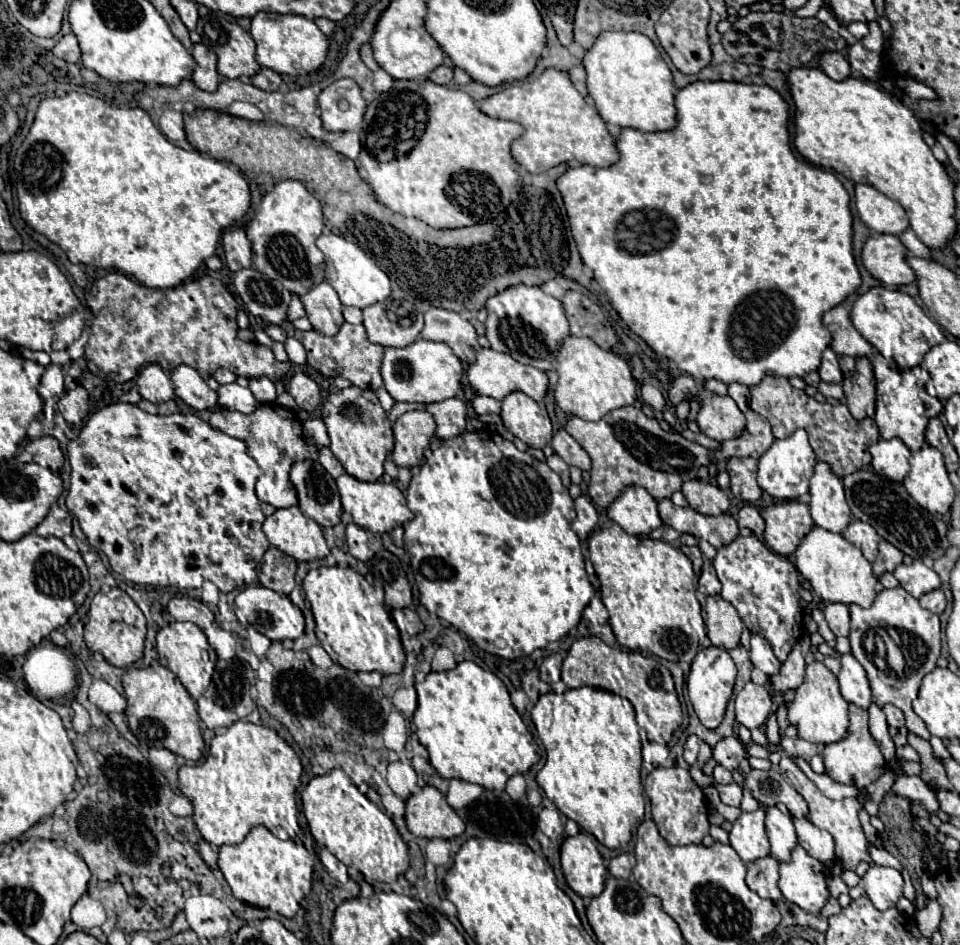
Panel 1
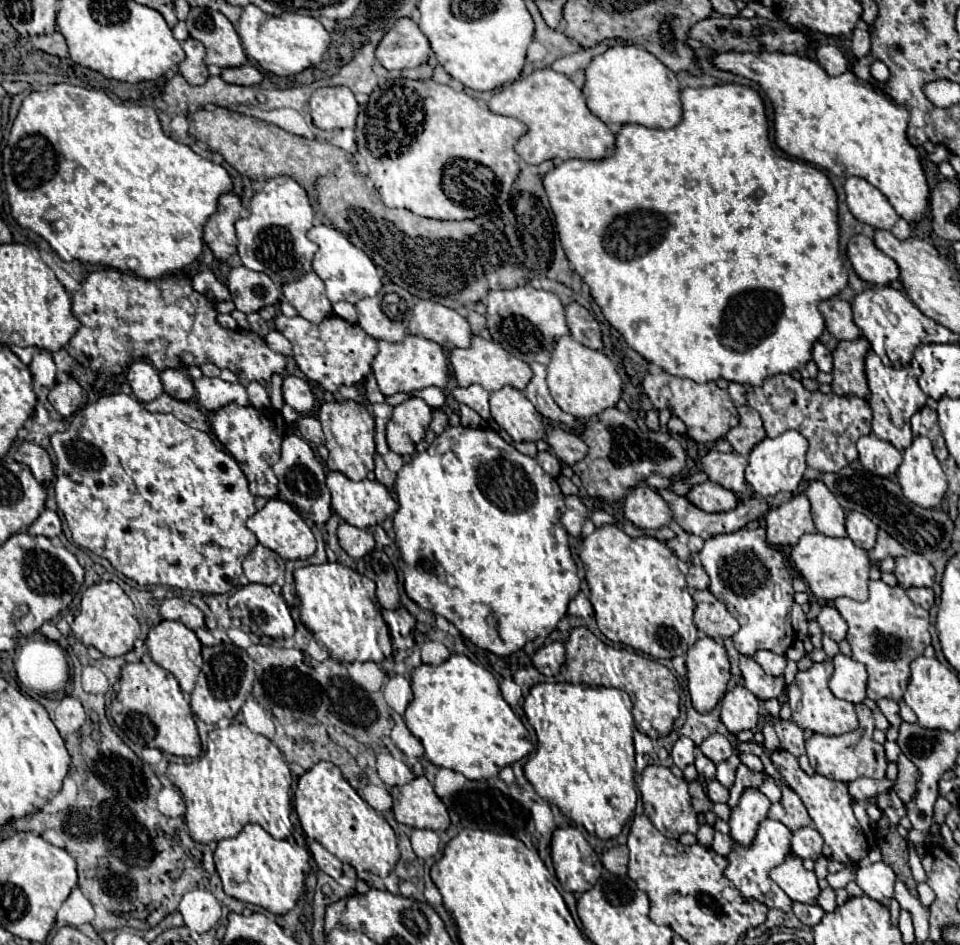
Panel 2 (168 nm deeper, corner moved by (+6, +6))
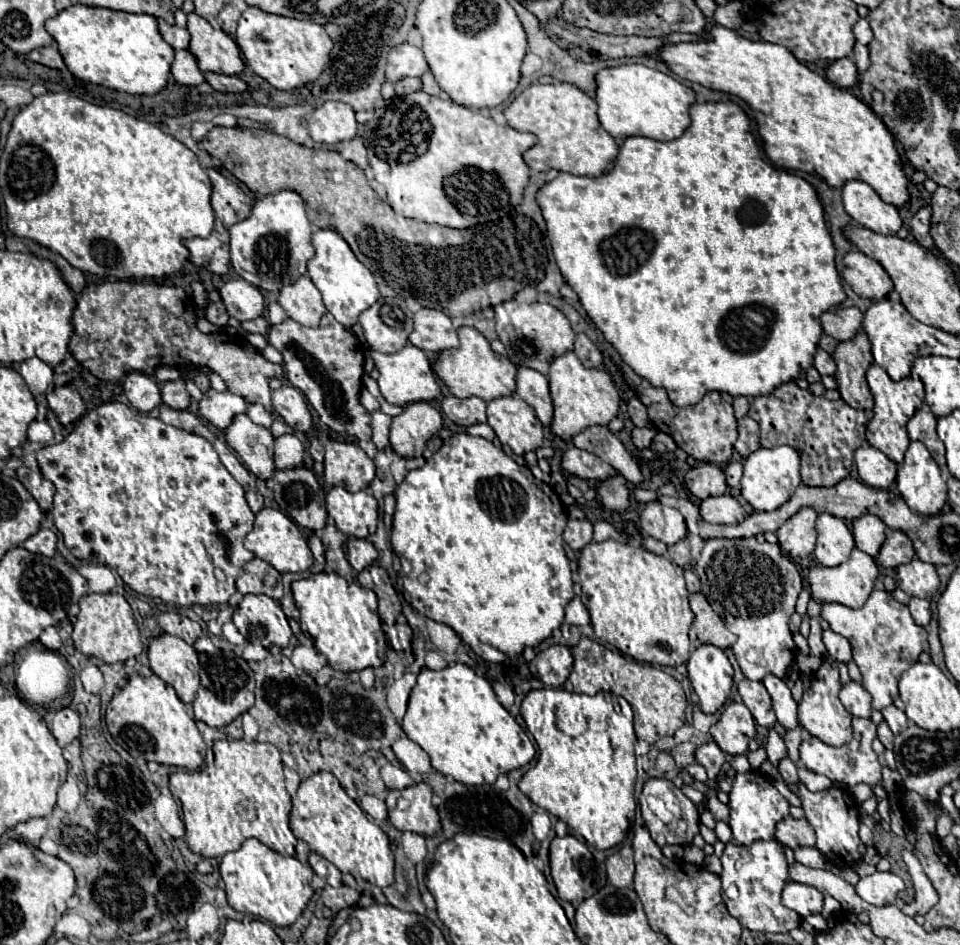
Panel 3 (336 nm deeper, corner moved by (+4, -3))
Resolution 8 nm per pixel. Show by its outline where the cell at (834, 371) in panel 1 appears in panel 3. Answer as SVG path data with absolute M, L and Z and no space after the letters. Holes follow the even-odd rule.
M824 349L816 351L816 355L814 355L814 367L818 369L820 375L834 375L836 373L836 363L832 361L832 357Z

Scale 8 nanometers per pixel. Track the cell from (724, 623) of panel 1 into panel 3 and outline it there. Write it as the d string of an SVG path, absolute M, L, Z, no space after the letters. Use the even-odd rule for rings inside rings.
M702 593L690 595L690 609L696 615L694 627L696 627L696 635L698 635L700 643L710 643L720 649L732 647L736 643L736 635L726 629L724 621L720 619L718 613L712 611L712 607L708 605L708 601Z

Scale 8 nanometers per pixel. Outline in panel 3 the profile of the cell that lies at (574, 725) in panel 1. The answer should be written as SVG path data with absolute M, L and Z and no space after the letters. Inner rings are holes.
M536 689L530 691L520 709L528 731L538 743L538 761L524 773L518 787L538 807L562 819L574 833L596 849L612 849L624 839L629 831L628 813L636 809L634 781L636 781L636 758L634 743L636 735L632 727L632 709L624 697L612 697L606 693L580 695L566 689Z

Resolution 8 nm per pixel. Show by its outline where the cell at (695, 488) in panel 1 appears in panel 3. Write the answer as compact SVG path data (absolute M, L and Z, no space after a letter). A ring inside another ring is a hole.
M720 495L720 497L708 497L700 501L700 515L708 523L734 525L744 521L746 511L732 495Z

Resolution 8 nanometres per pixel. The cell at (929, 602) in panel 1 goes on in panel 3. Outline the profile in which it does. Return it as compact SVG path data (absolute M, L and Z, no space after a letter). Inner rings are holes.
M912 597L910 603L908 603L908 609L914 617L914 621L922 627L926 627L930 623L930 617L932 617L932 611L930 611L930 603L928 599L918 599L918 597Z

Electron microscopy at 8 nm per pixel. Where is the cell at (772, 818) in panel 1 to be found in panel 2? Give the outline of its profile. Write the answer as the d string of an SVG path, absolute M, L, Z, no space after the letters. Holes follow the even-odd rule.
M766 818L760 824L758 834L748 848L742 848L734 842L732 852L726 856L728 866L726 866L724 876L734 884L734 888L738 890L738 894L742 898L756 900L756 902L760 902L768 908L776 908L780 912L790 912L792 910L792 900L778 888L778 884L774 884L774 880L770 880L770 870L774 866L782 864L786 860L786 856L790 854L790 836L792 836L792 832L782 822Z

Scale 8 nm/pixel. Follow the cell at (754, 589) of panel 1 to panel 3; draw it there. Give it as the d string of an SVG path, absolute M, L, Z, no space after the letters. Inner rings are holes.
M756 537L748 539L708 539L704 543L702 555L694 565L694 573L702 581L702 593L708 597L708 603L720 617L724 617L724 623L728 629L738 637L732 645L732 651L736 655L736 661L742 669L742 673L748 679L762 681L764 675L774 673L776 677L784 677L786 667L790 665L794 657L794 641L788 627L788 619L794 613L794 605L798 599L798 593L802 591L802 577L794 563L782 555L778 543L766 543L758 541Z

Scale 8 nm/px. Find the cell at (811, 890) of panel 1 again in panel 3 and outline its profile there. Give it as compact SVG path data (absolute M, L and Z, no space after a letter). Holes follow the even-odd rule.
M786 881L782 889L782 905L794 909L800 917L822 913L822 901L824 901L824 895L806 883Z

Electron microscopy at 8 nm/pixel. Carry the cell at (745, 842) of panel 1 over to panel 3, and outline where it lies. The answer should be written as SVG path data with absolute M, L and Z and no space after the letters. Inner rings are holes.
M752 769L744 775L736 775L732 791L730 791L728 807L730 807L730 821L728 823L734 833L734 841L744 847L752 845L758 839L772 839L776 823L790 815L788 801L778 793L778 789L770 783L770 779L762 775L760 769Z

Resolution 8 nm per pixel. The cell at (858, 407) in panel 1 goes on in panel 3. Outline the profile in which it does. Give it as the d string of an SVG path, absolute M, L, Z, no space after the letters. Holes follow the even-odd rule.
M860 331L854 339L838 343L832 359L838 365L834 377L842 399L856 409L872 409L874 399L866 383L866 371L872 365L872 351L866 333Z

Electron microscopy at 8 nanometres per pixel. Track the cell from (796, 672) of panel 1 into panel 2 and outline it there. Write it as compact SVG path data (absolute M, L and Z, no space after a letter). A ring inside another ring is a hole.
M740 656L740 672L744 678L744 686L758 696L758 700L778 698L784 688L784 678L766 676L764 671L750 656Z

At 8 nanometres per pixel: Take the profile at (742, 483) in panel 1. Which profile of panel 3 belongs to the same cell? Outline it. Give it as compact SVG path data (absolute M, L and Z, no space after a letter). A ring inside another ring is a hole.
M702 463L686 473L686 487L698 499L706 499L712 495L724 495L730 487L726 483L724 469L716 463Z

